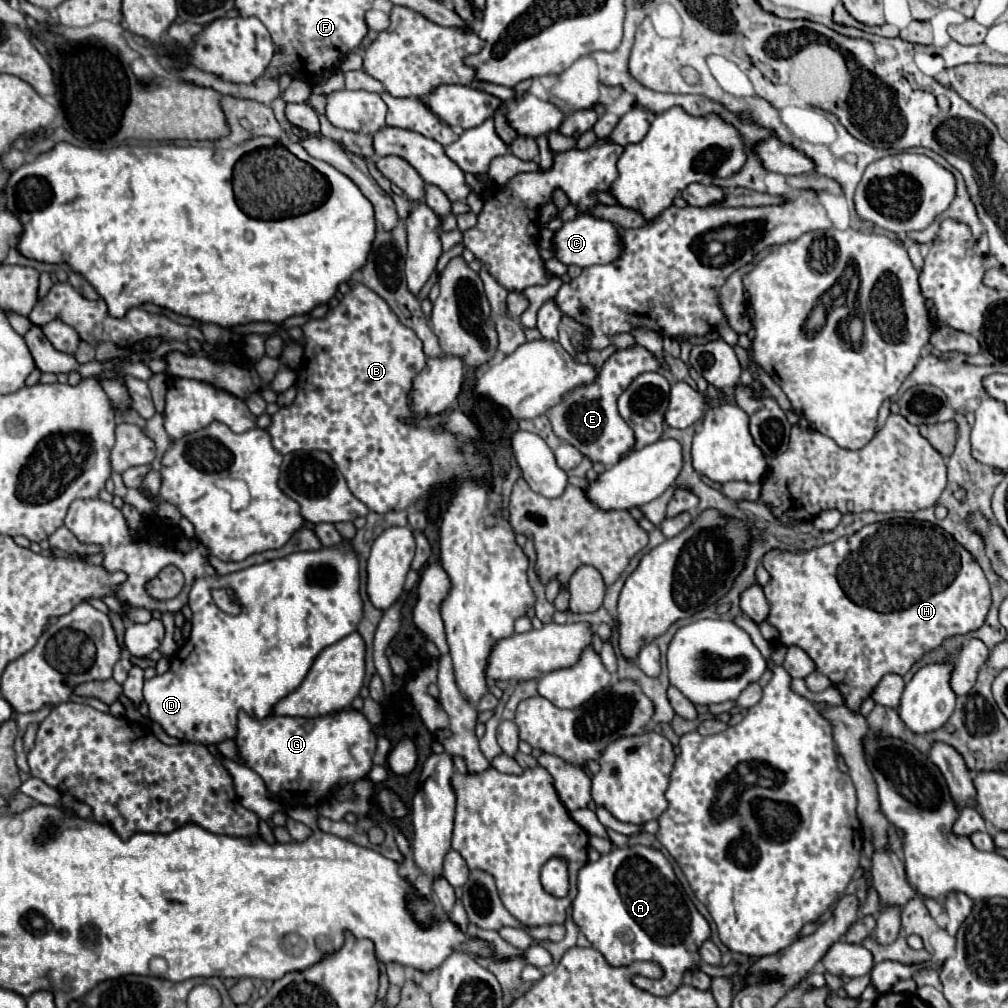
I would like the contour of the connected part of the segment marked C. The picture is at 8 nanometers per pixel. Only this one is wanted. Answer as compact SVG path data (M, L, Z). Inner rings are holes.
M579 215L573 221L565 221L559 231L555 231L553 239L553 253L555 257L565 265L579 265L579 267L591 267L591 265L605 265L613 259L617 259L621 247L619 247L619 233L617 227L609 221L595 219L591 215Z

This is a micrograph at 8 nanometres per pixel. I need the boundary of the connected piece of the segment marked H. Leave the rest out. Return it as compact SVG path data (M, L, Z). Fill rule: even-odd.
M893 519L893 521L883 521L883 523L871 523L865 525L859 533L849 535L849 537L841 537L829 545L821 545L817 549L809 549L809 551L785 551L785 549L771 549L763 555L763 567L767 569L767 573L771 575L769 583L763 587L765 591L765 599L769 603L769 615L767 615L767 623L773 625L779 631L779 645L785 647L801 647L815 663L817 671L825 673L833 685L841 691L845 705L857 713L859 707L863 705L865 699L871 697L873 689L877 687L877 683L881 681L883 675L887 673L897 673L897 675L905 675L917 661L921 661L929 651L937 649L943 645L943 641L947 637L953 635L965 635L971 631L977 631L983 621L985 615L991 607L991 593L989 593L989 583L985 579L985 573L981 571L979 563L975 561L975 557L963 547L959 545L949 533L945 533L941 527L927 523L927 521L915 521L915 519Z

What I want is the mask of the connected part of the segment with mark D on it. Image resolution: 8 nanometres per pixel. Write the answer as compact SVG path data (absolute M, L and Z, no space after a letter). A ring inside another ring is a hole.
M349 541L313 553L291 553L289 557L265 561L265 565L253 565L225 577L197 579L189 593L189 607L193 611L191 637L173 655L167 673L145 681L143 699L149 707L149 719L159 723L169 737L187 743L219 745L237 737L239 711L245 711L253 719L267 717L279 699L301 685L313 661L325 647L355 631L363 615L363 603L359 597L359 563ZM215 587L231 587L235 591L241 605L239 615L227 615L213 603L211 589Z

